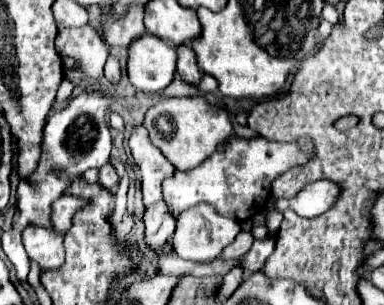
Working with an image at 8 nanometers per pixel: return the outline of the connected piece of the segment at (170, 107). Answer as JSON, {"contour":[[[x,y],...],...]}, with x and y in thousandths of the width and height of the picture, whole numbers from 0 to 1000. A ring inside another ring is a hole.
{"contour":[[[529,315],[419,328],[414,341],[388,354],[372,407],[388,426],[393,466],[424,498],[424,511],[456,544],[456,557],[497,557],[518,544],[529,525],[560,505],[570,479],[591,472],[591,459],[607,446],[607,407],[602,407],[596,367],[576,348],[544,341]],[[419,380],[440,380],[445,400],[456,407],[456,426],[414,426],[409,393]]]}

